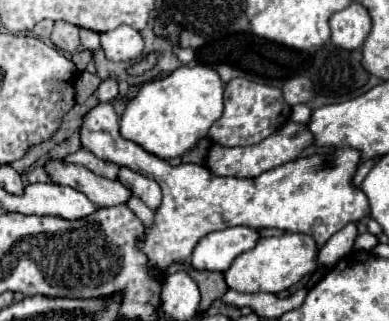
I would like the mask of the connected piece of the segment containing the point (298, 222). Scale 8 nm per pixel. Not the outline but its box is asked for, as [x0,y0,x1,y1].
[81,76,369,276]

